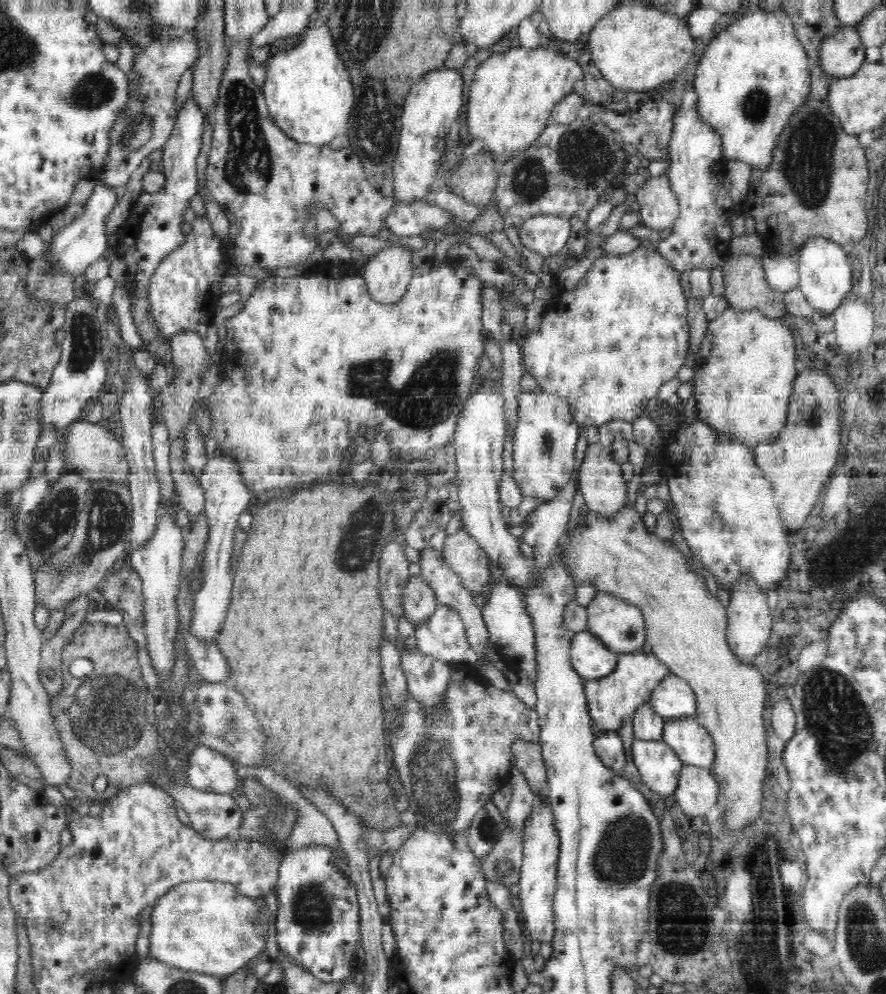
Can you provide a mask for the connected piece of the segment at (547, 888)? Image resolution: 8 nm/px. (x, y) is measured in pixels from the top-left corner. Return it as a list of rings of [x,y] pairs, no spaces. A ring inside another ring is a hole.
[[[548,804],[532,806],[526,818],[526,842],[524,842],[523,862],[519,878],[520,906],[524,913],[531,940],[536,942],[553,942],[556,932],[554,924],[553,896],[557,886],[557,864],[560,839],[555,826],[553,812]]]

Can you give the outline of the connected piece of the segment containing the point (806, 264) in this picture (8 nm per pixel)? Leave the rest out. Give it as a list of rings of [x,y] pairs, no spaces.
[[[824,237],[806,241],[796,254],[800,273],[797,287],[816,311],[831,314],[846,300],[852,288],[853,269],[849,264],[849,255],[844,252],[842,245]]]

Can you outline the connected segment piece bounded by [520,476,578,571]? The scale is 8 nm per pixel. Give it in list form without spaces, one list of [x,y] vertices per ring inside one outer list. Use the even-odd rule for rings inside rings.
[[[571,476],[570,480],[571,482],[566,487],[563,487],[563,490],[559,491],[556,499],[552,499],[551,502],[538,506],[530,514],[530,520],[528,520],[528,526],[524,530],[524,536],[520,538],[522,543],[529,544],[534,548],[534,563],[538,563],[538,567],[542,567],[542,571],[546,571],[549,568],[553,560],[553,555],[558,552],[561,538],[564,537],[569,526],[573,499],[576,496],[576,487],[578,487],[578,482],[575,479],[573,480]]]

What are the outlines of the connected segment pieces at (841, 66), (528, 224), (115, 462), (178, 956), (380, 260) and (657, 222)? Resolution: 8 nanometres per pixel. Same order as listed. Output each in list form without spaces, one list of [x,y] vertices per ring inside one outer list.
[[[839,25],[834,34],[822,40],[819,55],[822,71],[834,79],[854,76],[862,68],[866,50],[855,27]]]
[[[554,214],[529,218],[518,229],[518,241],[543,257],[560,252],[570,235],[570,220]]]
[[[73,421],[66,427],[63,437],[58,431],[58,439],[63,440],[63,454],[67,471],[73,471],[93,481],[110,479],[118,485],[127,485],[129,481],[128,452],[122,448],[120,440],[114,440],[117,433],[104,423]]]
[[[216,880],[182,882],[174,886],[156,902],[150,916],[151,932],[149,954],[182,971],[203,973],[226,978],[255,963],[255,957],[264,950],[268,938],[269,923],[262,916],[260,906],[252,897],[242,894],[235,883]]]
[[[390,246],[369,256],[363,266],[367,291],[380,306],[393,305],[405,296],[414,267],[412,250],[404,246]]]
[[[666,174],[650,177],[642,188],[636,190],[635,197],[641,225],[653,230],[654,235],[665,228],[671,228],[676,222],[679,202]]]

